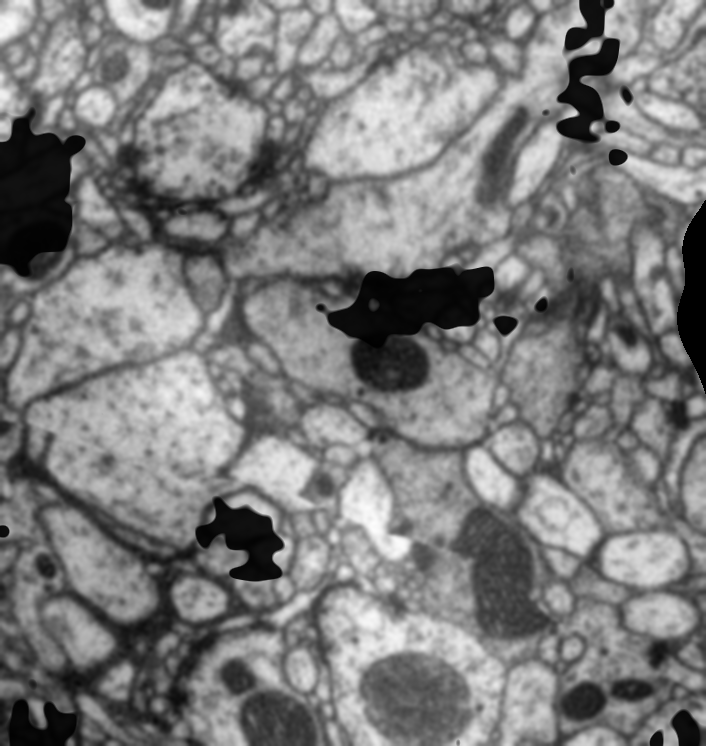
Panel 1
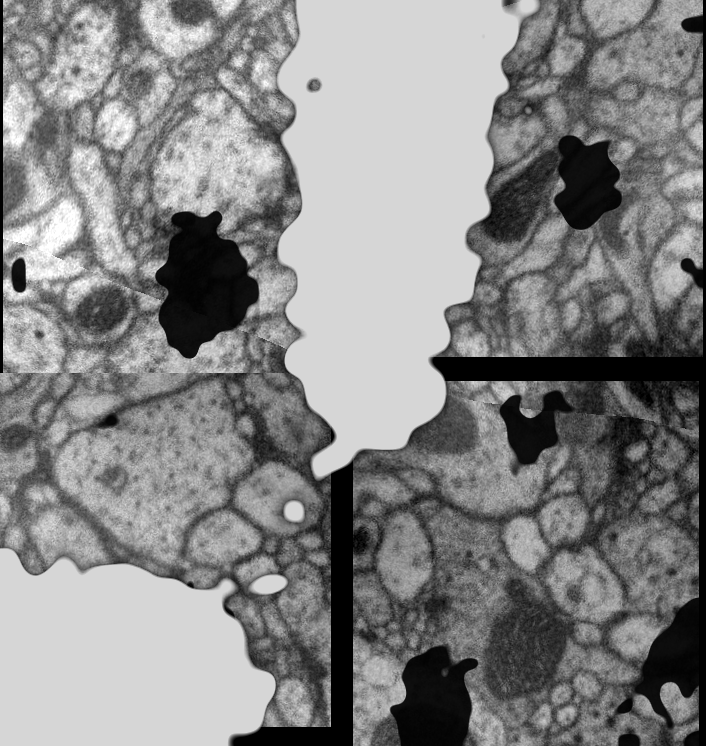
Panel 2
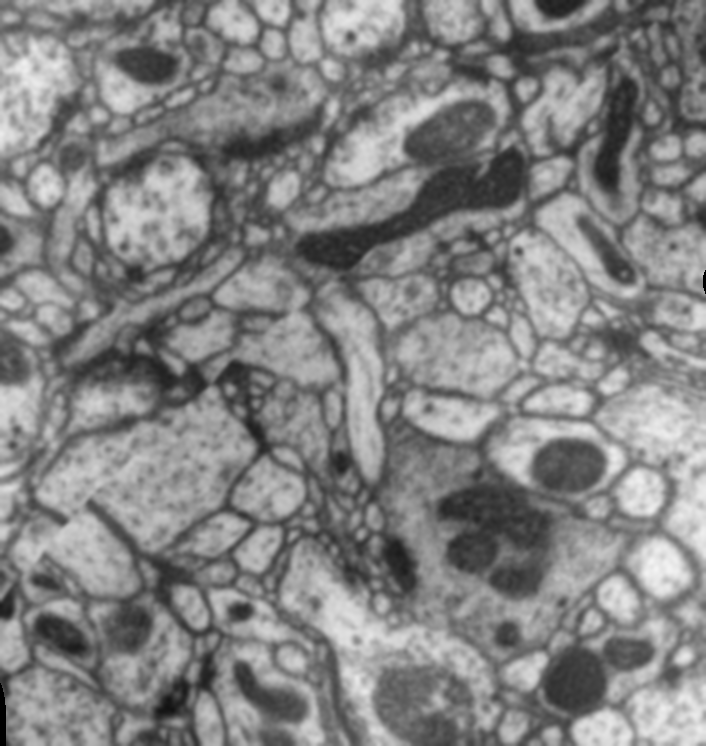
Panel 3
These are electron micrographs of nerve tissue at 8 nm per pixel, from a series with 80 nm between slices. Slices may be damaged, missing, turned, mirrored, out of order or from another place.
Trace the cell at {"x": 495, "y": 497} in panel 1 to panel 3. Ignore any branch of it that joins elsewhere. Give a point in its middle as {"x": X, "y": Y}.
{"x": 463, "y": 422}

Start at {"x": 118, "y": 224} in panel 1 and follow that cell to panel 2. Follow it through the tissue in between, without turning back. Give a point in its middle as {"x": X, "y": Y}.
{"x": 87, "y": 166}

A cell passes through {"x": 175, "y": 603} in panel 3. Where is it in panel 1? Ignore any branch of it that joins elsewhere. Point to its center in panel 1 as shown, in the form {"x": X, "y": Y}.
{"x": 199, "y": 600}

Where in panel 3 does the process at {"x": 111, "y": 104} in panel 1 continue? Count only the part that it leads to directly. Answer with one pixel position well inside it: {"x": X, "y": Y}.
{"x": 47, "y": 187}

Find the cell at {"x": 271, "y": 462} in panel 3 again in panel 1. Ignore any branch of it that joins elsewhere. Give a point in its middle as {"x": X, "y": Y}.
{"x": 275, "y": 470}

